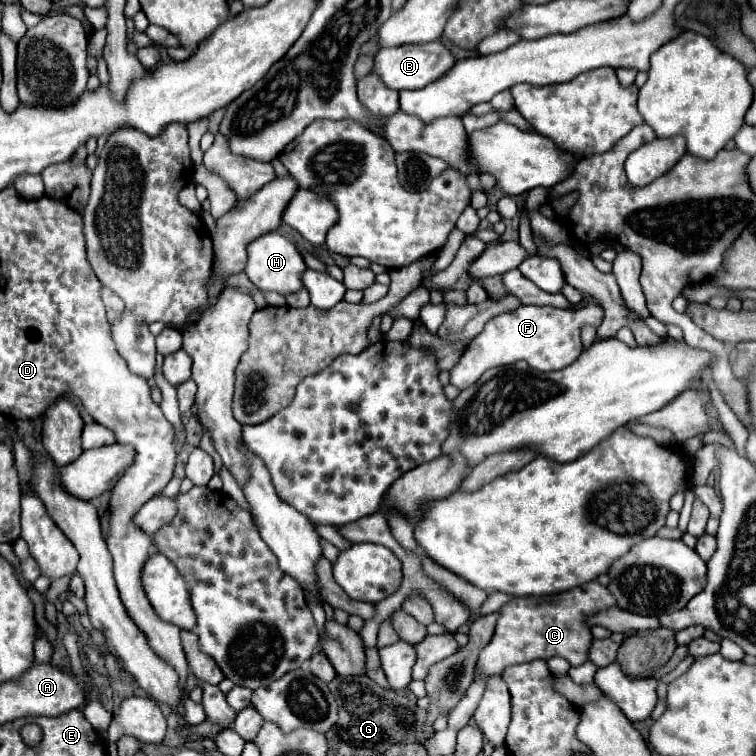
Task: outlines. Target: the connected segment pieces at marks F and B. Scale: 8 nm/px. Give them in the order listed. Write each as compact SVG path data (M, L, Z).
M586 304L580 310L562 310L552 306L520 306L512 312L504 312L486 322L484 330L468 344L458 364L450 370L450 384L464 390L478 382L478 378L494 366L514 364L518 360L528 362L530 368L552 372L570 366L582 352L580 331L582 324L600 326L604 312L596 304Z
M426 42L426 44L404 44L396 48L382 48L374 56L372 74L376 74L388 88L392 90L418 90L428 82L438 80L448 68L452 68L454 58L442 42Z

